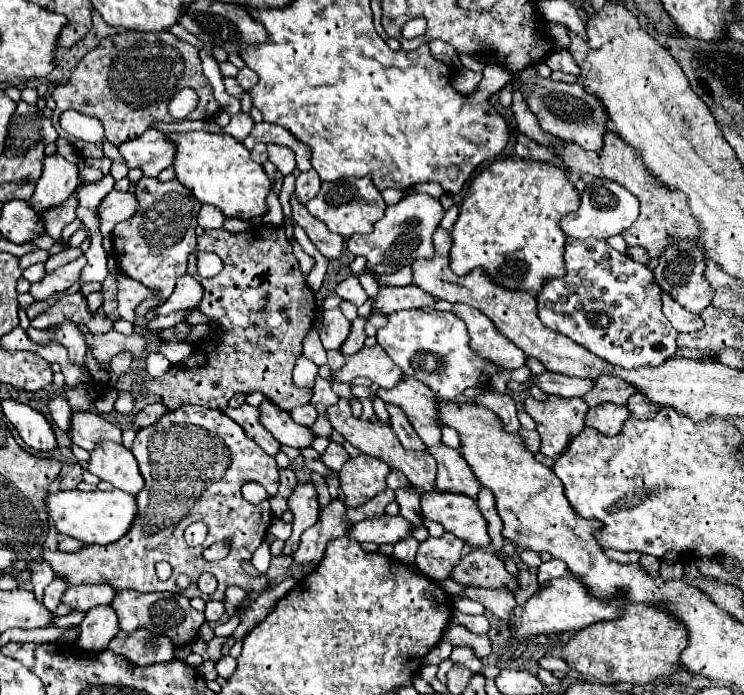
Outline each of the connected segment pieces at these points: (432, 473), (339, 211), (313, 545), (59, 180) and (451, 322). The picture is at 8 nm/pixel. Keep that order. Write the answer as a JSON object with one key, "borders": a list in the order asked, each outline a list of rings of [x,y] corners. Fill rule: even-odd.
{"borders":[[[[340,400],[336,406],[330,406],[326,410],[326,416],[332,424],[332,428],[336,432],[340,432],[352,446],[356,446],[360,452],[368,454],[368,456],[376,456],[380,460],[384,460],[390,468],[400,470],[410,482],[412,486],[424,490],[424,492],[432,492],[434,484],[436,484],[436,460],[428,454],[428,450],[424,452],[414,452],[414,450],[404,450],[396,438],[391,426],[380,421],[364,420],[364,418],[356,418],[352,414],[350,402],[348,400]]],[[[370,176],[364,178],[344,178],[336,182],[322,182],[322,188],[316,198],[306,202],[308,212],[314,218],[320,218],[328,226],[330,232],[340,234],[342,238],[350,238],[352,234],[366,234],[372,230],[374,222],[384,216],[386,204],[382,200],[382,194],[372,184]]],[[[332,500],[328,506],[320,508],[320,518],[318,522],[308,528],[302,534],[302,542],[292,554],[294,562],[306,564],[306,562],[320,562],[326,550],[326,544],[334,538],[346,536],[350,522],[346,520],[346,506],[340,500]]],[[[58,152],[44,156],[44,170],[40,180],[36,182],[34,196],[30,198],[30,206],[34,210],[44,210],[66,200],[72,190],[78,186],[78,168],[76,164],[64,160]]],[[[398,310],[388,316],[388,326],[378,330],[378,344],[402,368],[404,374],[424,382],[440,400],[456,400],[470,386],[476,386],[482,376],[492,378],[502,372],[494,362],[484,360],[472,350],[468,330],[460,318],[452,312],[420,312]]]]}

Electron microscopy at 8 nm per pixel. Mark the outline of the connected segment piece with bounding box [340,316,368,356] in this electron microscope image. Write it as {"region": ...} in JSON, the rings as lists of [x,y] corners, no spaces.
{"region":[[[358,316],[358,318],[352,322],[352,332],[350,332],[348,340],[346,340],[346,342],[342,344],[342,348],[340,348],[340,352],[342,352],[344,356],[356,354],[356,352],[364,346],[364,340],[366,340],[364,326],[366,326],[366,322],[368,322],[368,318],[362,318],[362,316]]]}

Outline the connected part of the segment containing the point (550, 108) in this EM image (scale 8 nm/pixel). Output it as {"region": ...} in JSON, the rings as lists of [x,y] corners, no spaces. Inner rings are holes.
{"region":[[[534,66],[532,70],[524,70],[524,74],[512,74],[512,76],[520,78],[522,82],[520,92],[524,94],[528,108],[536,114],[540,128],[544,132],[550,132],[562,140],[572,140],[580,144],[584,150],[598,150],[602,146],[602,134],[606,130],[608,116],[602,104],[594,96],[588,96],[588,92],[580,84],[544,80],[536,74]]]}

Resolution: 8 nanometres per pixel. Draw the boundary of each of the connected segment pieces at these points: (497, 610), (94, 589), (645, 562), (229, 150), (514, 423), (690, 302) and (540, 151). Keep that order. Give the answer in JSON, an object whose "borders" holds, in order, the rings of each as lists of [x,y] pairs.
{"borders":[[[[466,588],[464,596],[474,600],[474,594],[480,594],[482,604],[486,606],[486,610],[490,610],[496,614],[500,620],[504,620],[510,626],[510,616],[512,610],[516,608],[516,601],[510,592],[502,592],[502,590],[480,590],[480,588]]],[[[80,584],[80,586],[70,586],[64,592],[62,602],[66,602],[72,610],[88,612],[92,606],[110,604],[114,594],[116,590],[112,590],[112,586],[108,584]]],[[[642,554],[638,564],[650,574],[650,576],[658,576],[660,569],[661,560],[659,558],[654,558],[654,556],[648,556],[648,554]]],[[[176,132],[168,134],[168,140],[176,146],[172,164],[176,180],[186,186],[202,204],[214,204],[228,218],[250,220],[254,216],[266,214],[264,200],[270,192],[270,178],[262,166],[250,158],[250,152],[242,142],[228,134],[210,132]]],[[[486,390],[484,394],[468,400],[471,403],[482,404],[488,410],[492,410],[500,418],[502,428],[506,432],[518,432],[520,430],[520,422],[516,418],[516,406],[508,394],[496,394],[494,390]]],[[[678,242],[664,250],[654,268],[654,278],[662,288],[662,292],[670,294],[688,312],[700,315],[700,312],[708,308],[708,304],[712,302],[712,286],[706,282],[702,272],[704,272],[704,252],[694,242]]],[[[518,134],[516,138],[516,154],[520,158],[532,158],[532,160],[542,160],[542,162],[554,162],[554,154],[546,148],[542,148],[540,144],[536,144],[534,140],[530,140],[524,134]]]]}

